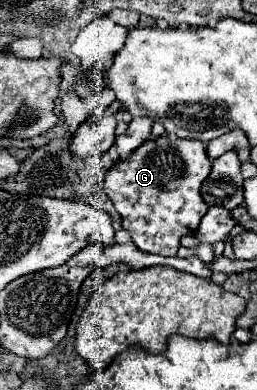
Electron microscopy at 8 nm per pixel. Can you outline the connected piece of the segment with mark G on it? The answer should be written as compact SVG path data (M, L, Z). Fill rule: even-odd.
M164 133L158 139L144 141L130 157L114 163L106 173L104 191L112 199L116 211L122 217L122 227L130 233L134 245L146 253L176 255L180 247L180 237L194 235L200 219L206 215L208 205L200 197L200 185L210 175L210 157L200 141L180 139L174 133Z

